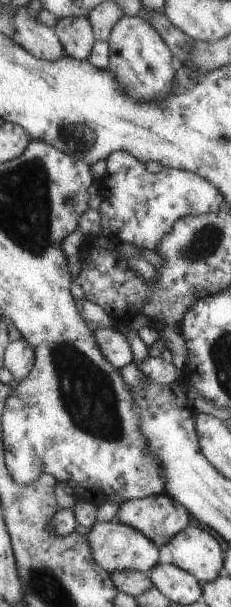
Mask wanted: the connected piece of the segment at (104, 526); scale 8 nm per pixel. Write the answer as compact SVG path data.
M116 520L112 522L95 523L88 534L95 559L100 566L110 574L114 571L144 571L152 572L160 562L158 545L142 534L138 529Z

